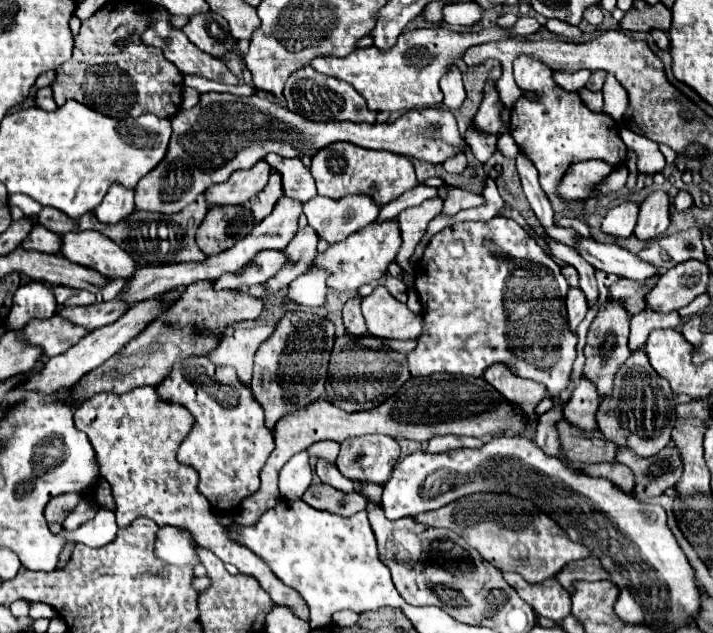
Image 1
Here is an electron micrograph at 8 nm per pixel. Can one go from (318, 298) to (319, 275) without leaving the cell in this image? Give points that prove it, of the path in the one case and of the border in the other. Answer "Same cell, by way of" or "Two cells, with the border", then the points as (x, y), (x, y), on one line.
Same cell, by way of (318, 287)

